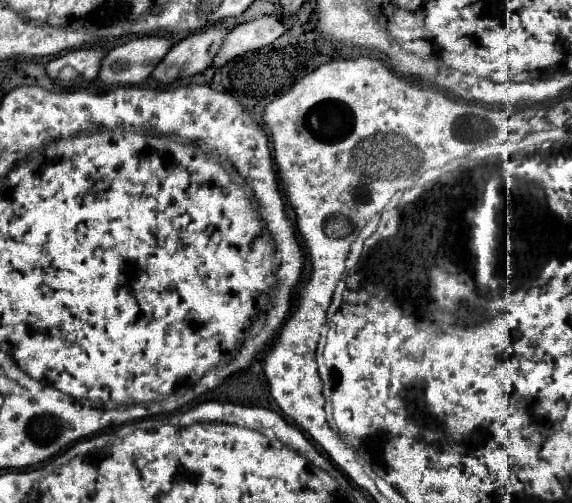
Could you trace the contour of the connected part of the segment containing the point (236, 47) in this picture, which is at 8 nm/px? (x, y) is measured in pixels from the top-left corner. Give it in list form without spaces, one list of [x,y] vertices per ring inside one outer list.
[[[259,16],[255,20],[243,22],[229,32],[219,56],[213,60],[213,66],[221,66],[247,50],[267,46],[277,40],[285,30],[287,26],[281,16]]]

